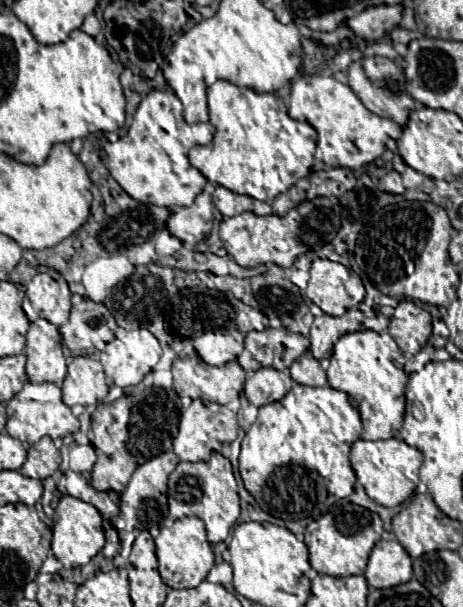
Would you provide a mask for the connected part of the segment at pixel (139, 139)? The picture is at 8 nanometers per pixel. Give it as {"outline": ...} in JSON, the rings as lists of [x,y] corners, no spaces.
{"outline":[[[171,88],[153,90],[138,105],[128,133],[118,141],[107,142],[103,146],[108,155],[108,171],[120,183],[120,187],[140,203],[152,203],[160,207],[192,205],[208,181],[190,165],[188,152],[195,145],[210,143],[213,134],[214,128],[209,122],[186,123],[183,105]]]}

